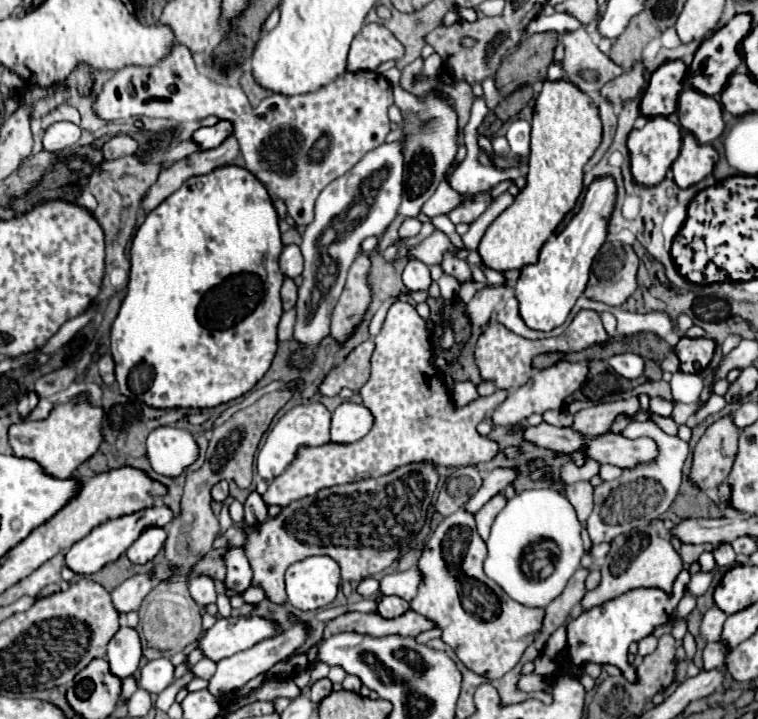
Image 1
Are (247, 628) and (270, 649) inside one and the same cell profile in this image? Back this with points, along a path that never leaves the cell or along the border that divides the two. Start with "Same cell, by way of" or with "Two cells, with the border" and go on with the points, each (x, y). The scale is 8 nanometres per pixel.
Two cells, with the border (222, 659), (233, 656), (237, 652), (248, 650), (251, 646), (261, 642), (261, 640), (268, 640), (273, 638), (273, 636), (278, 636), (284, 630)

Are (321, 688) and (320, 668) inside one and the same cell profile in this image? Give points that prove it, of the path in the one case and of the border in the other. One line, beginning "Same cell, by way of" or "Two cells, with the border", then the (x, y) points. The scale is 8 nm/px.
Two cells, with the border (309, 686), (317, 682), (317, 680), (321, 680), (321, 678), (327, 678)

